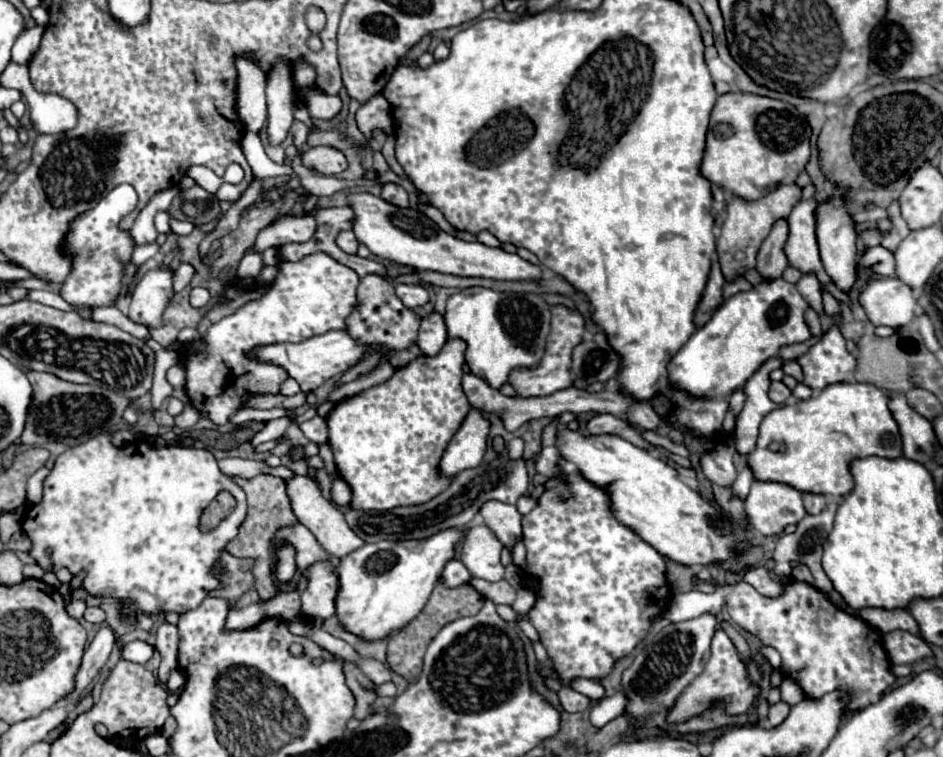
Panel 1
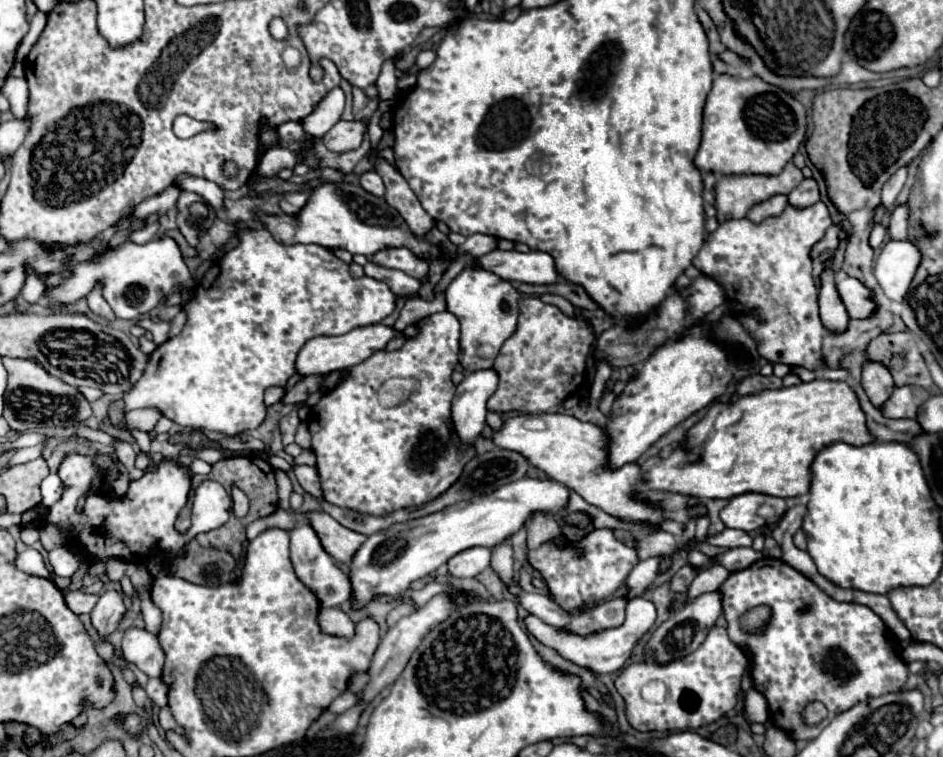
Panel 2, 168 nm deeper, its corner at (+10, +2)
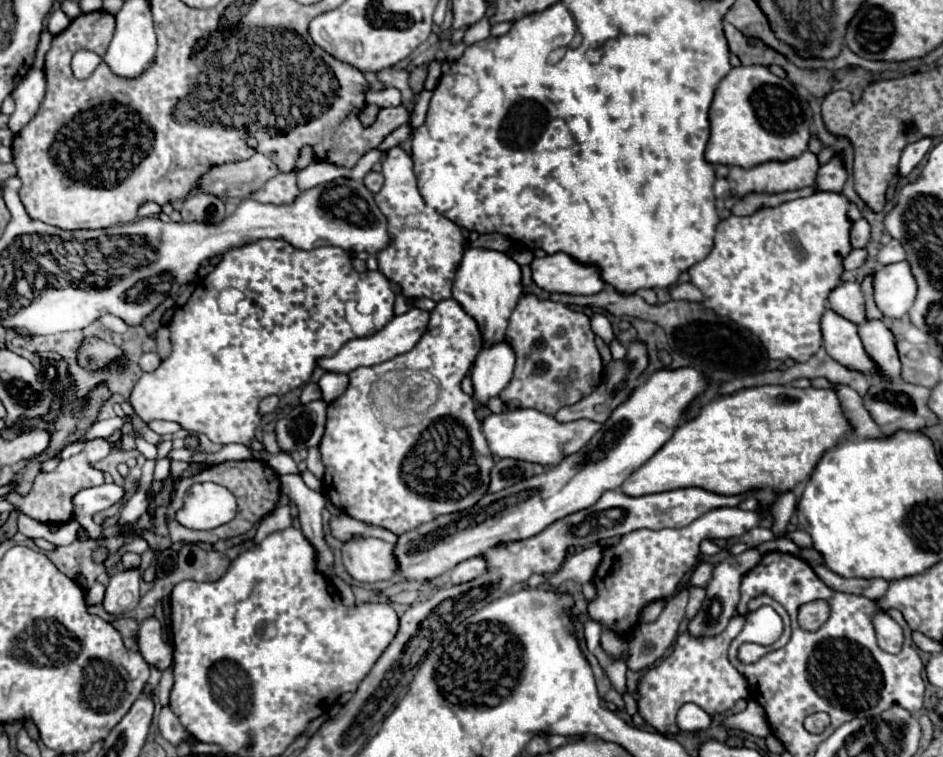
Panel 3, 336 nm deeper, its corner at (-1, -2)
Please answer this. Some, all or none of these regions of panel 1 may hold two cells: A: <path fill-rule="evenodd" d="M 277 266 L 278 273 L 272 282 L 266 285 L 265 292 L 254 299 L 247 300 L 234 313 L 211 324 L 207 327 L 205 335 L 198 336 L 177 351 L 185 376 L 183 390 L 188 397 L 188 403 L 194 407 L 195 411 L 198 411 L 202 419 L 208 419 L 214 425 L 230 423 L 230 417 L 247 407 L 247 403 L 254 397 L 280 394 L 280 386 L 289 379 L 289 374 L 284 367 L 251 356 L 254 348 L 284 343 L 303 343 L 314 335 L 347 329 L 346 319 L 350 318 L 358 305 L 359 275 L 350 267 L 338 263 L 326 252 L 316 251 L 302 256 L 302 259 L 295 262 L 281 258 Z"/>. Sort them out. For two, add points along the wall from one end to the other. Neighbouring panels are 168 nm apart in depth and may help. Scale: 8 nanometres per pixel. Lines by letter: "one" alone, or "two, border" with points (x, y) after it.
A: one

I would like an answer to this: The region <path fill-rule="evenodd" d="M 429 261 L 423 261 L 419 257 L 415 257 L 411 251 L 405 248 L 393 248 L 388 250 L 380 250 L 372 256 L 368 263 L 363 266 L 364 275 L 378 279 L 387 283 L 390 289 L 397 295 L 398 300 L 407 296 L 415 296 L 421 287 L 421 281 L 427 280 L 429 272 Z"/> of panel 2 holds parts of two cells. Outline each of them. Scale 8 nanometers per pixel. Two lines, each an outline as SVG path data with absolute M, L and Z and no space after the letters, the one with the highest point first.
M393 248L380 250L371 258L377 265L383 265L389 269L403 271L419 281L426 281L429 272L429 261L423 261L415 257L411 251L405 248Z
M371 259L363 268L364 275L367 275L367 277L387 283L393 293L397 295L398 300L402 300L407 296L415 296L421 287L421 281L411 275L403 273L403 271L397 271L397 269L392 270L383 265L377 265Z

